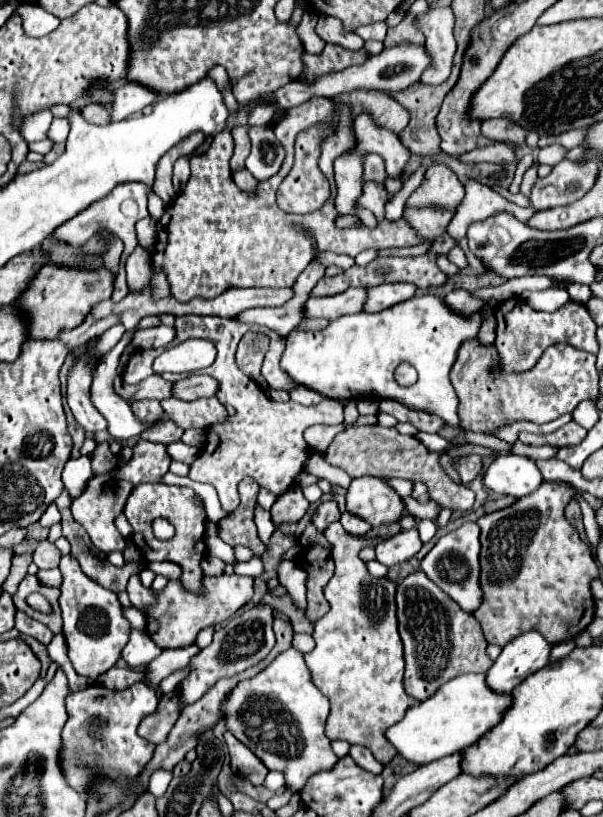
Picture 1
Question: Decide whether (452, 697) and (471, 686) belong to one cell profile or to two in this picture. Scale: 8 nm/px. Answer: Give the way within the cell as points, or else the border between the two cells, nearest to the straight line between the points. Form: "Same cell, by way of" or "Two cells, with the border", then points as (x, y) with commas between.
Same cell, by way of (461, 689)

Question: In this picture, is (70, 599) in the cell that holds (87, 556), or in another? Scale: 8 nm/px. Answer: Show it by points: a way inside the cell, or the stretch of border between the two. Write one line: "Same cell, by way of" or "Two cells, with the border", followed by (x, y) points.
Two cells, with the border (70, 554), (77, 558), (81, 571), (90, 580), (117, 594)

